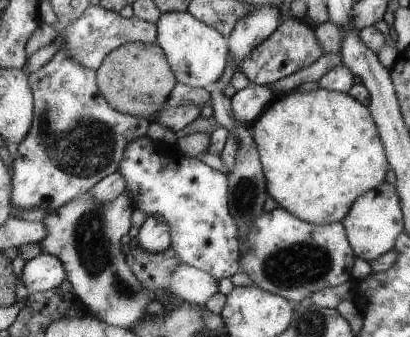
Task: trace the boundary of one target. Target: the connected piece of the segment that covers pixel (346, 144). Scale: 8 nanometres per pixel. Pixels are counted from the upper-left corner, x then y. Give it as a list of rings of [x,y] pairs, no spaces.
[[[324,87],[302,93],[292,91],[280,95],[251,124],[267,176],[267,189],[272,199],[298,218],[309,223],[329,225],[342,222],[361,195],[384,183],[388,164],[382,150],[382,140],[366,106],[356,102],[348,93]]]

